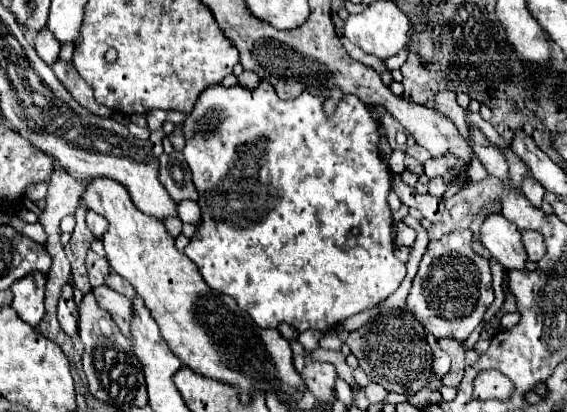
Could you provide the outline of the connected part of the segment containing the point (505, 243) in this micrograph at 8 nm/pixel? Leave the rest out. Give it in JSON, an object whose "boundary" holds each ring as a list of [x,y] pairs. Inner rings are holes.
{"boundary":[[[492,212],[484,218],[480,226],[480,244],[486,246],[506,270],[524,268],[526,264],[526,250],[522,248],[520,230],[516,224],[510,224],[502,216],[502,212]]]}

